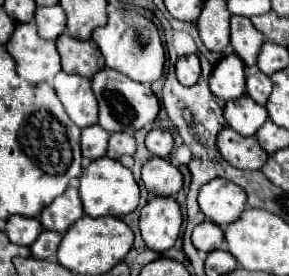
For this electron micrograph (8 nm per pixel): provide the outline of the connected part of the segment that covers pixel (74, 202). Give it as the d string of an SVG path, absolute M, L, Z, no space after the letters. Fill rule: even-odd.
M67 187L67 191L61 197L57 197L51 205L47 205L41 211L39 221L45 229L65 233L83 213L85 211L83 211L83 203L81 203L81 197L79 197L77 189Z

